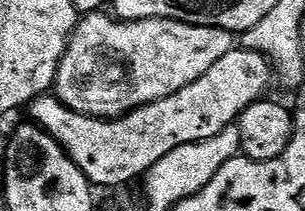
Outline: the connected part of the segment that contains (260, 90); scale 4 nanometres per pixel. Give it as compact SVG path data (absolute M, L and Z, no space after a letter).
M235 49L224 53L204 77L196 77L192 85L184 85L176 93L164 97L160 101L152 101L143 107L137 107L127 115L121 115L119 119L97 119L92 115L78 113L58 99L57 94L47 93L39 95L33 103L29 104L29 118L37 126L45 129L63 149L66 156L77 165L84 177L95 188L98 187L122 187L125 183L141 180L160 157L168 157L172 149L180 149L180 145L192 145L196 141L208 141L208 137L216 137L224 128L237 124L238 116L248 109L248 105L258 102L267 94L266 91L272 85L272 68L268 58L258 51Z

